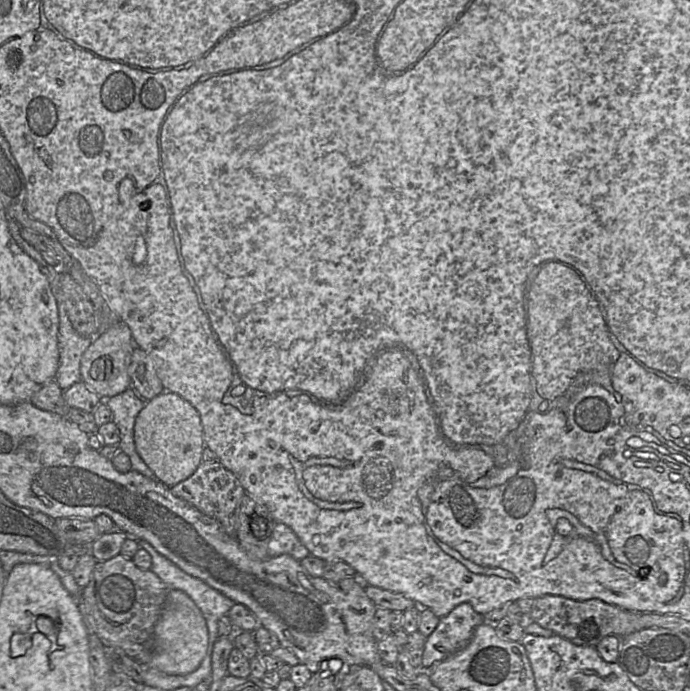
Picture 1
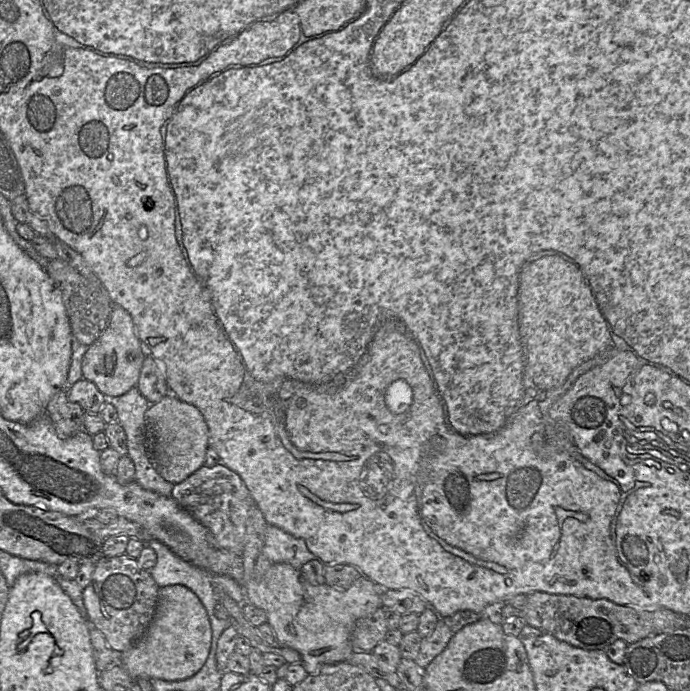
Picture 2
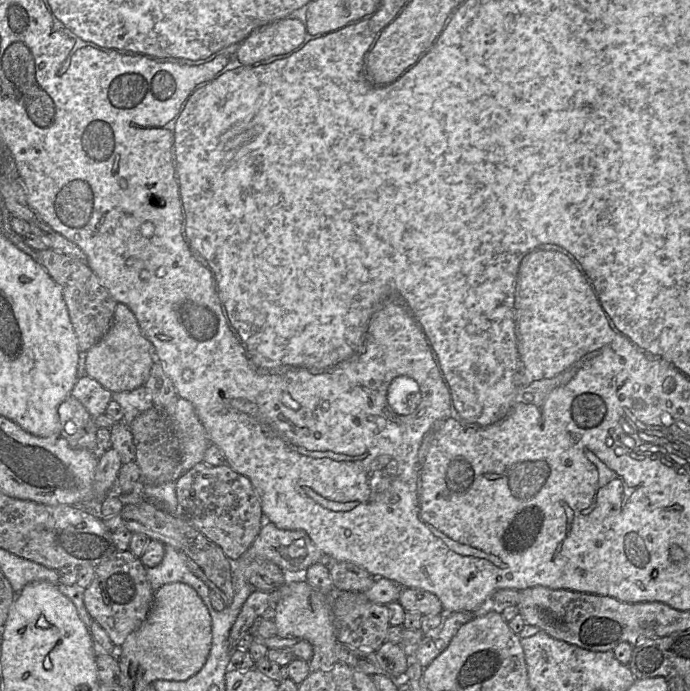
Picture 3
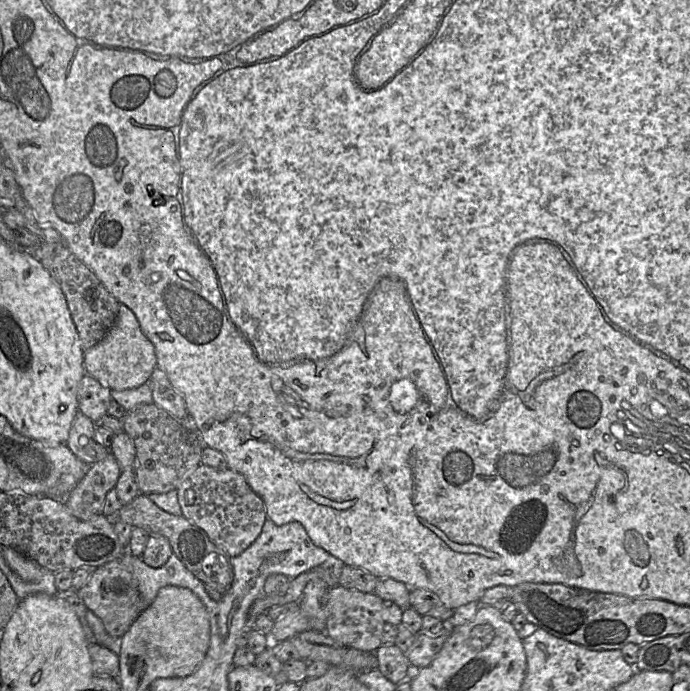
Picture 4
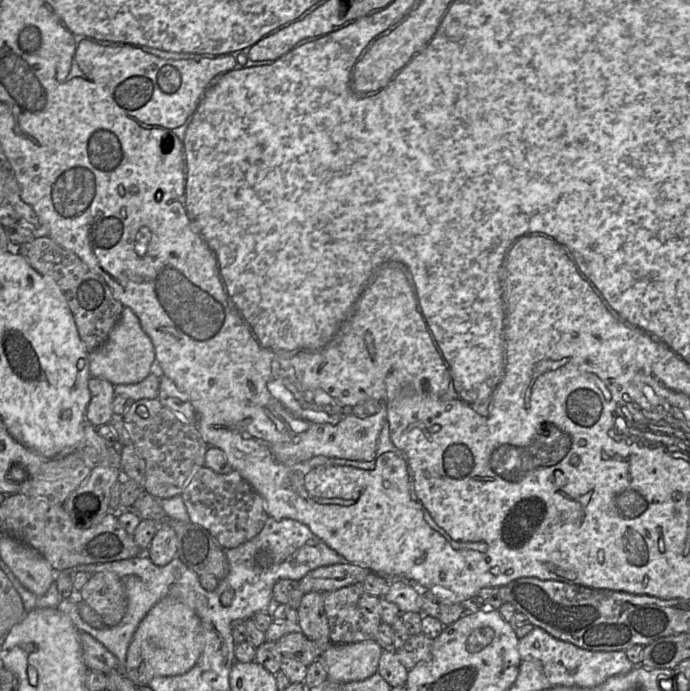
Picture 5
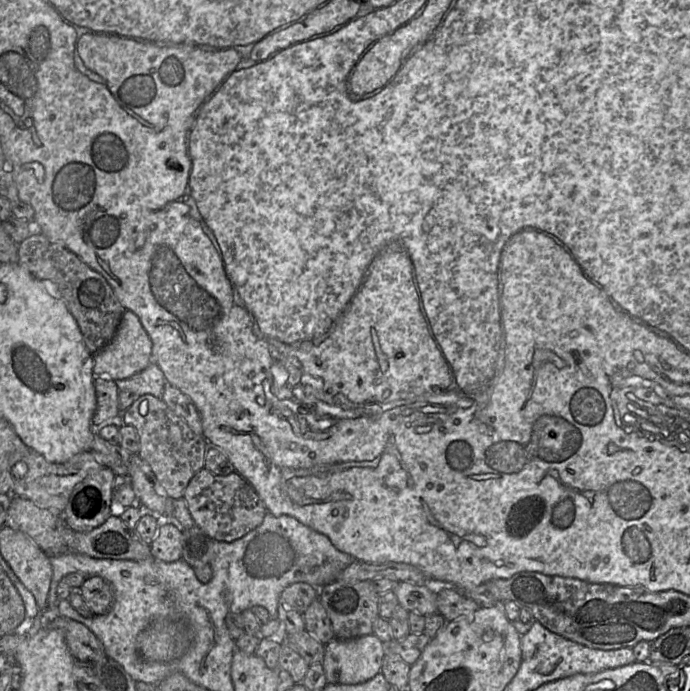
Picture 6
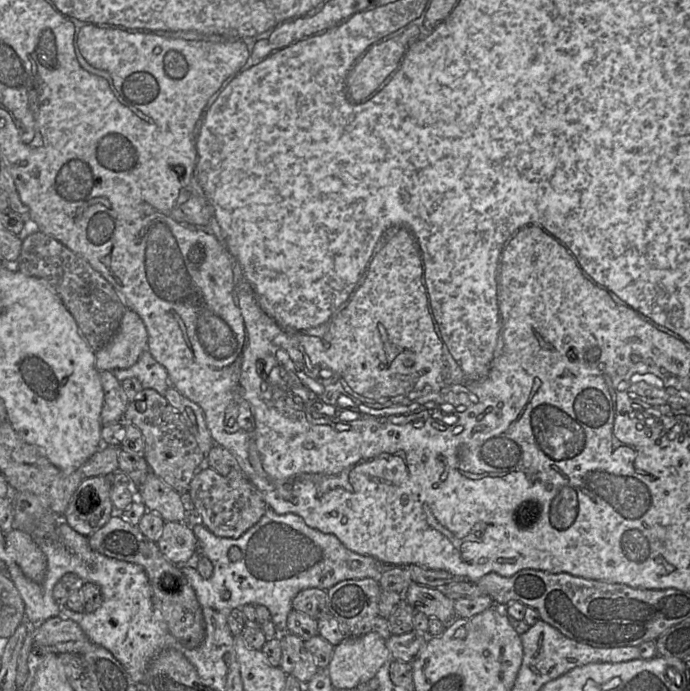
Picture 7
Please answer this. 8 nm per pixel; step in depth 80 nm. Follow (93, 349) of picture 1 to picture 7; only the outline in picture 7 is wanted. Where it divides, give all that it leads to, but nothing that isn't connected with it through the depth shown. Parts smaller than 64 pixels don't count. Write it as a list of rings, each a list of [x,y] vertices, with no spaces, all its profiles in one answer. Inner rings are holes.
[[[126,310],[120,327],[110,342],[95,353],[99,372],[127,369],[133,366],[148,348],[148,332],[141,317]]]

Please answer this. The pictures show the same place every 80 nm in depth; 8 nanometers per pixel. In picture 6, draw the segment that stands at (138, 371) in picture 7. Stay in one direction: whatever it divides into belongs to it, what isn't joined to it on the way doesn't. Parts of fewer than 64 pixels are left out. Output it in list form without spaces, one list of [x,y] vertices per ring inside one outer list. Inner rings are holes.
[[[152,361],[141,372],[127,379],[115,380],[115,383],[120,391],[130,391],[137,396],[150,394],[161,398],[167,381],[160,367]]]

